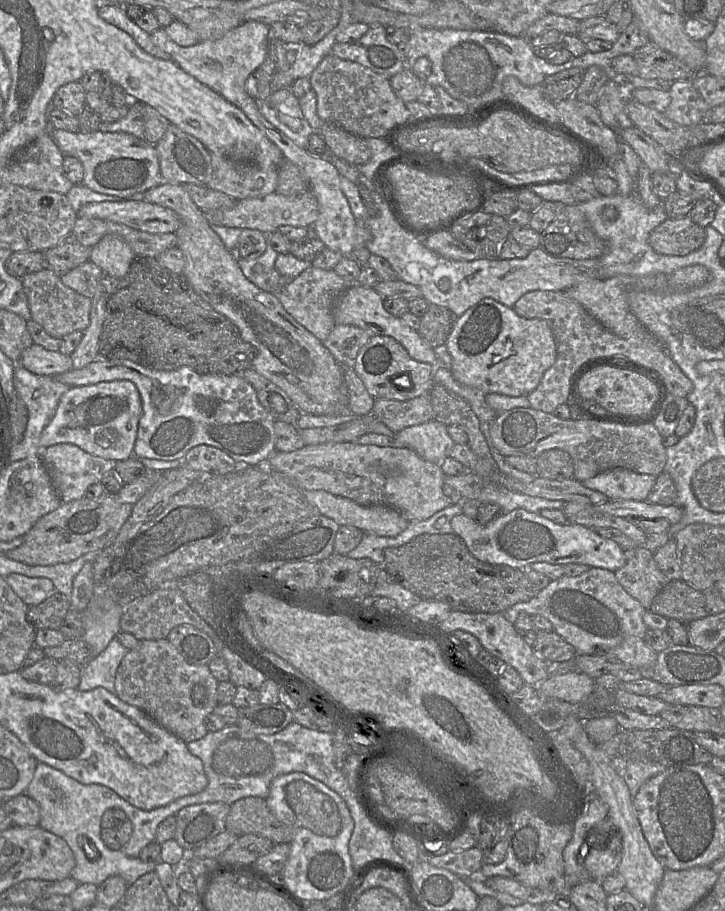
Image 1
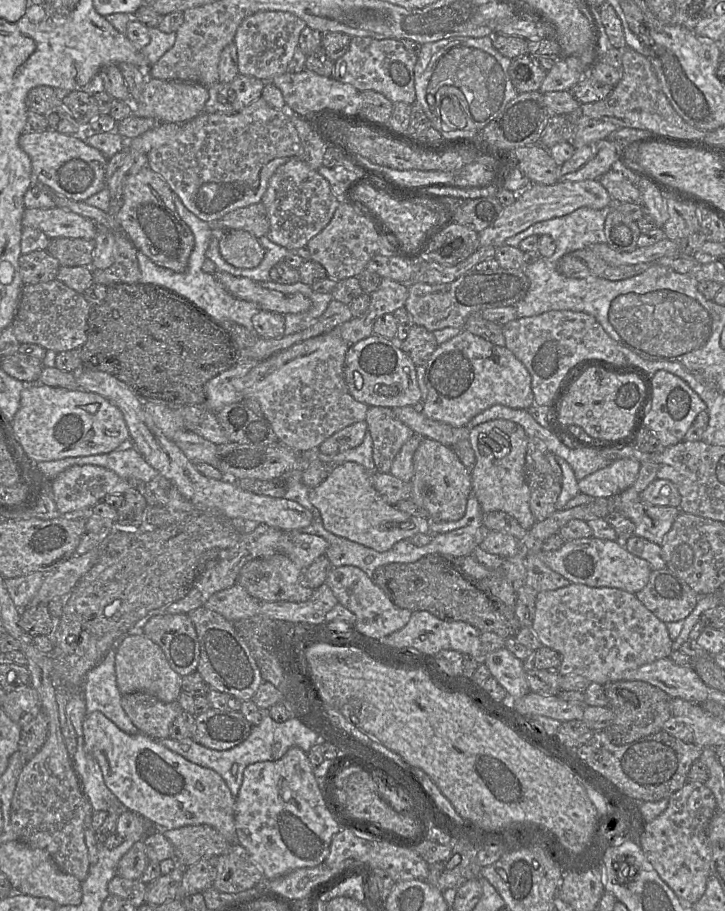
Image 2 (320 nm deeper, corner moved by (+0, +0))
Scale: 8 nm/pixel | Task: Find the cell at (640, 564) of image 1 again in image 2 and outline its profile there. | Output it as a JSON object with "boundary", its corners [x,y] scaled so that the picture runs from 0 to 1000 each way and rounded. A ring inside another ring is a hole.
{"boundary":[[[920,623],[898,627],[894,640],[876,654],[916,684],[948,678],[966,655]]]}

